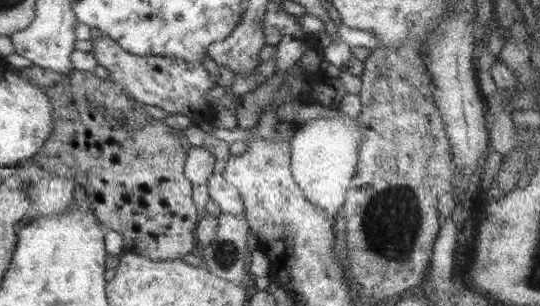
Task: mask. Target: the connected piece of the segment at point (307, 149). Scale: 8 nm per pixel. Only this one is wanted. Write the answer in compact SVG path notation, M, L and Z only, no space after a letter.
M342 112L337 116L322 116L319 119L308 121L301 125L296 132L291 134L291 169L294 180L304 191L306 198L313 202L316 206L324 209L334 220L340 209L343 208L347 191L351 185L352 179L357 175L359 169L359 150L361 149L361 140L363 140L363 132L361 131L357 116L350 117Z

